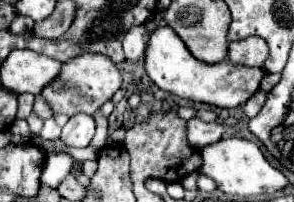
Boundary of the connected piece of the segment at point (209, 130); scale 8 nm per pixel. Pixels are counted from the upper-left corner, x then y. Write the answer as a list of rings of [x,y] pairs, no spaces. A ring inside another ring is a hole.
[[[191,119],[187,123],[187,139],[197,149],[213,145],[221,141],[221,137],[223,137],[223,125],[219,123],[205,123],[201,119]]]

